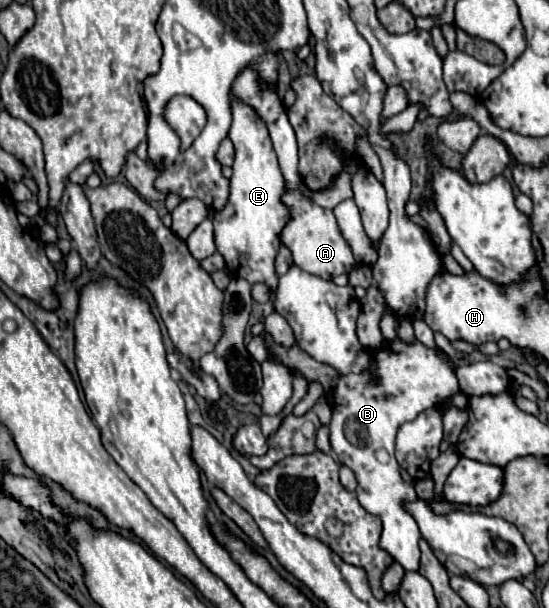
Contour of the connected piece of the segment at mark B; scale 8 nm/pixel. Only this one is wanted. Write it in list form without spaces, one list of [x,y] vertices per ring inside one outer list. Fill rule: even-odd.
[[[396,338],[394,342],[384,342],[384,346],[380,350],[374,352],[374,358],[370,360],[368,368],[362,374],[346,374],[342,376],[342,382],[346,384],[346,388],[338,388],[330,394],[330,404],[332,404],[332,422],[330,422],[330,444],[332,450],[338,454],[338,460],[348,466],[356,480],[358,480],[358,500],[360,504],[374,516],[378,516],[384,524],[382,530],[382,538],[380,538],[380,546],[392,554],[392,558],[404,566],[404,570],[418,570],[420,566],[420,548],[418,542],[422,538],[418,524],[414,522],[414,518],[410,514],[406,514],[404,504],[412,502],[416,498],[414,492],[414,480],[410,478],[410,474],[406,474],[406,470],[402,470],[398,466],[398,462],[394,460],[394,438],[398,428],[404,422],[414,420],[420,412],[434,408],[438,404],[442,404],[446,398],[454,396],[456,392],[460,392],[458,388],[458,380],[454,370],[450,368],[452,360],[440,356],[440,348],[428,348],[422,342],[414,340],[414,342],[404,342],[400,338]],[[384,448],[390,454],[390,462],[382,464],[376,460],[376,450]]]

